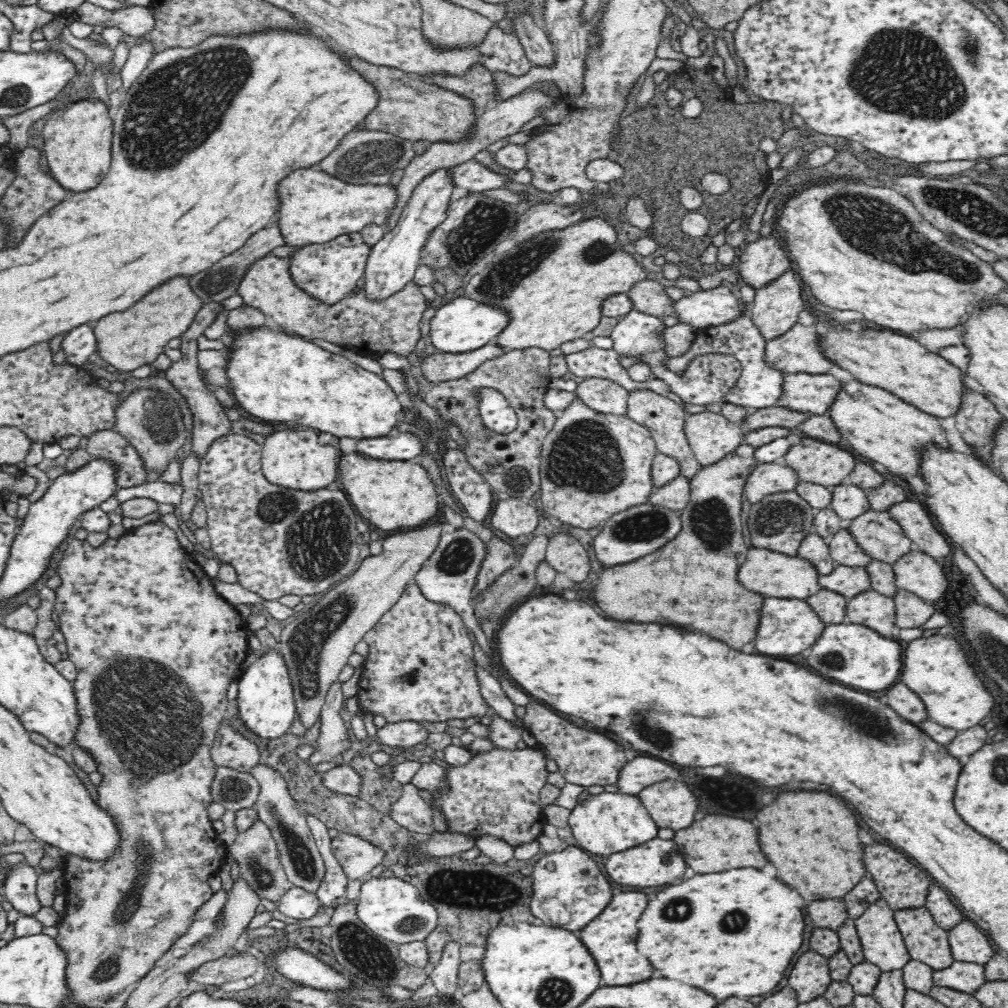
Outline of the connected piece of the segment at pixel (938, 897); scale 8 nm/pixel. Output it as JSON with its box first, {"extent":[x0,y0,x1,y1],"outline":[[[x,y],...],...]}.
{"extent":[925,885,966,932],"outline":[[[930,885],[925,907],[931,912],[936,924],[948,932],[957,927],[966,917],[953,903],[952,897],[938,885]]]}

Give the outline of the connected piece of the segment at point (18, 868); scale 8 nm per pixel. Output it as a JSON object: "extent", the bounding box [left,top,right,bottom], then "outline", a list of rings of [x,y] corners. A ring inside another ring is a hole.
{"extent":[2,863,42,916],"outline":[[[24,863],[16,865],[2,886],[2,894],[22,915],[34,916],[42,908],[37,897],[36,868]]]}

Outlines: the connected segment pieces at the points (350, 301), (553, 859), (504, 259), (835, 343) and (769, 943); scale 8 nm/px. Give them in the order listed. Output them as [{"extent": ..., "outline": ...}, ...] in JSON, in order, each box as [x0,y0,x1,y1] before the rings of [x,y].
[{"extent":[237,252,429,360],"outline":[[[291,252],[285,257],[266,255],[249,266],[237,290],[237,293],[244,299],[245,304],[261,310],[270,323],[281,326],[286,332],[299,334],[308,340],[327,340],[332,344],[345,346],[347,350],[356,352],[356,354],[370,356],[376,360],[383,354],[394,353],[398,356],[407,357],[414,352],[414,347],[421,337],[420,320],[422,320],[424,310],[429,307],[429,303],[420,291],[420,286],[413,280],[410,280],[402,290],[394,292],[388,298],[370,300],[365,293],[365,286],[362,286],[357,291],[350,290],[336,304],[326,304],[310,296],[294,282],[289,269],[294,253]]]},{"extent":[530,845,612,932],"outline":[[[574,845],[546,853],[538,860],[533,870],[533,882],[534,892],[530,904],[532,914],[546,926],[558,926],[570,932],[582,930],[612,900],[612,886],[608,884],[598,864],[584,849]]]},{"extent":[463,215,658,351],"outline":[[[588,215],[584,220],[572,224],[569,228],[564,228],[563,230],[546,230],[530,240],[517,243],[512,249],[504,252],[498,253],[494,256],[493,260],[485,266],[483,270],[477,274],[472,275],[468,284],[463,287],[464,296],[466,298],[471,298],[472,300],[477,300],[478,302],[483,302],[484,304],[495,304],[496,306],[503,306],[505,311],[510,315],[511,321],[503,328],[503,331],[494,338],[494,341],[499,344],[502,348],[506,348],[507,351],[512,350],[522,350],[532,347],[540,347],[544,350],[550,351],[554,348],[558,348],[560,344],[568,342],[568,340],[576,340],[576,338],[589,338],[592,329],[596,328],[600,319],[603,317],[601,313],[602,303],[609,297],[615,294],[627,294],[627,292],[632,288],[632,285],[636,281],[646,280],[648,278],[654,278],[658,276],[658,271],[655,270],[650,264],[644,262],[644,266],[640,263],[640,260],[624,251],[622,246],[618,243],[617,232],[610,223],[609,218],[604,218],[600,216]]]},{"extent":[821,326,966,416],"outline":[[[828,326],[822,330],[825,335],[821,338],[825,353],[858,381],[886,389],[932,416],[956,416],[966,390],[961,378],[963,372],[942,356],[938,356],[938,353],[886,329],[870,329],[862,335],[846,328],[838,332],[829,331],[827,328]]]},{"extent":[638,868,806,1000],"outline":[[[734,868],[726,872],[694,874],[680,884],[672,884],[656,894],[638,920],[638,950],[652,962],[654,976],[682,980],[710,992],[718,1000],[730,996],[760,996],[772,992],[782,982],[802,944],[802,908],[806,900],[780,882],[774,872],[758,868]]]}]

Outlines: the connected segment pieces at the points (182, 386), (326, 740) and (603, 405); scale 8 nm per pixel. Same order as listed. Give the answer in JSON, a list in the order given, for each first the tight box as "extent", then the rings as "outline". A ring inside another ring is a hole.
[{"extent":[165,301,230,460],"outline":[[[223,301],[221,302],[206,302],[202,305],[202,308],[197,312],[192,324],[188,327],[188,330],[181,336],[181,358],[177,362],[173,362],[172,366],[165,371],[166,378],[180,390],[180,394],[186,398],[190,410],[193,414],[193,436],[191,454],[194,457],[198,457],[198,460],[208,452],[209,446],[220,436],[228,434],[230,432],[230,420],[224,413],[220,401],[216,399],[216,396],[206,386],[201,379],[200,370],[197,361],[197,340],[200,335],[216,320],[216,317],[225,311]]]},{"extent":[307,680,350,766],"outline":[[[336,680],[328,688],[328,694],[320,716],[321,733],[318,739],[318,751],[314,751],[309,756],[307,760],[309,766],[320,764],[320,762],[328,762],[336,754],[350,748],[346,726],[344,726],[339,712],[343,704],[341,684],[342,682]]]},{"extent":[575,377,628,416],"outline":[[[588,377],[577,384],[575,394],[596,412],[618,416],[627,414],[628,391],[616,381]]]}]

